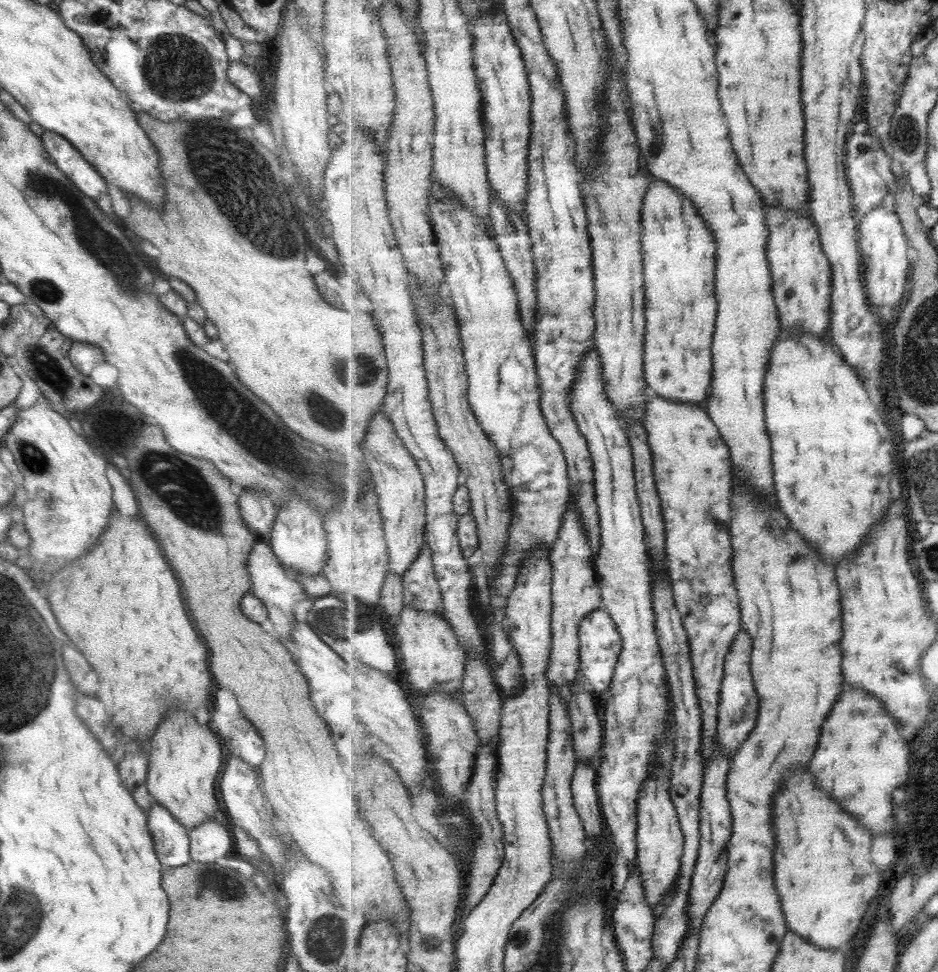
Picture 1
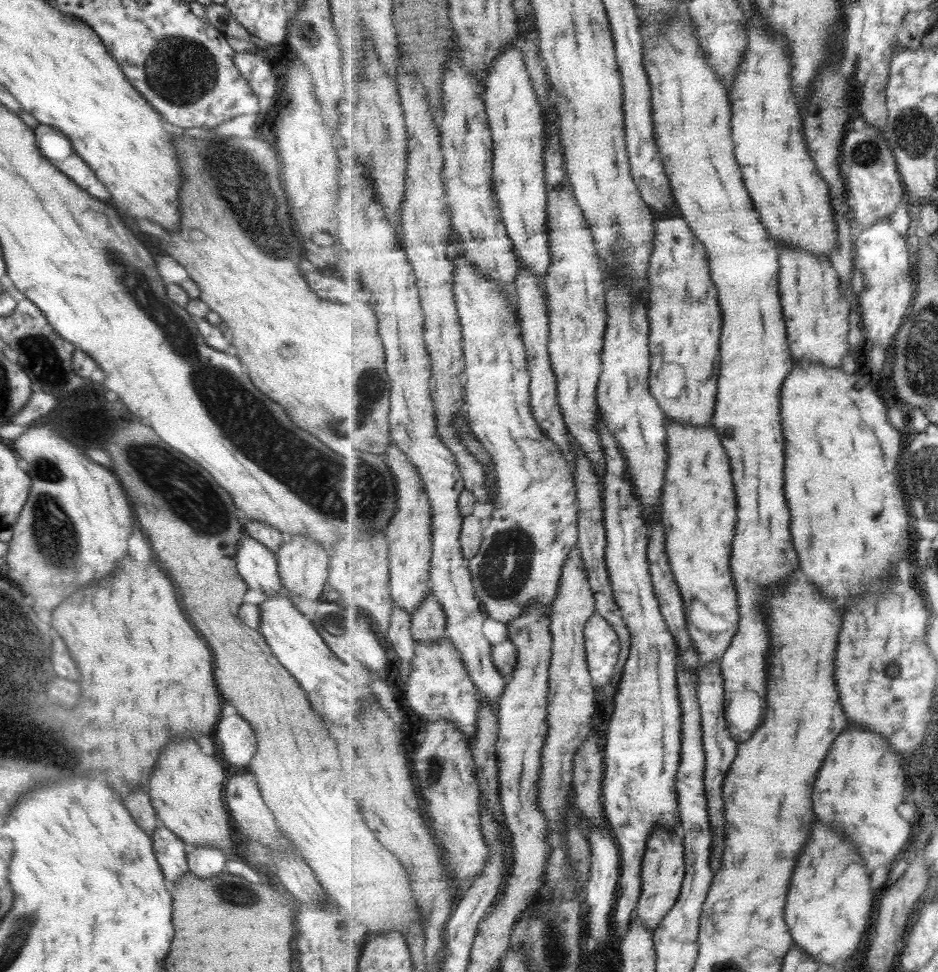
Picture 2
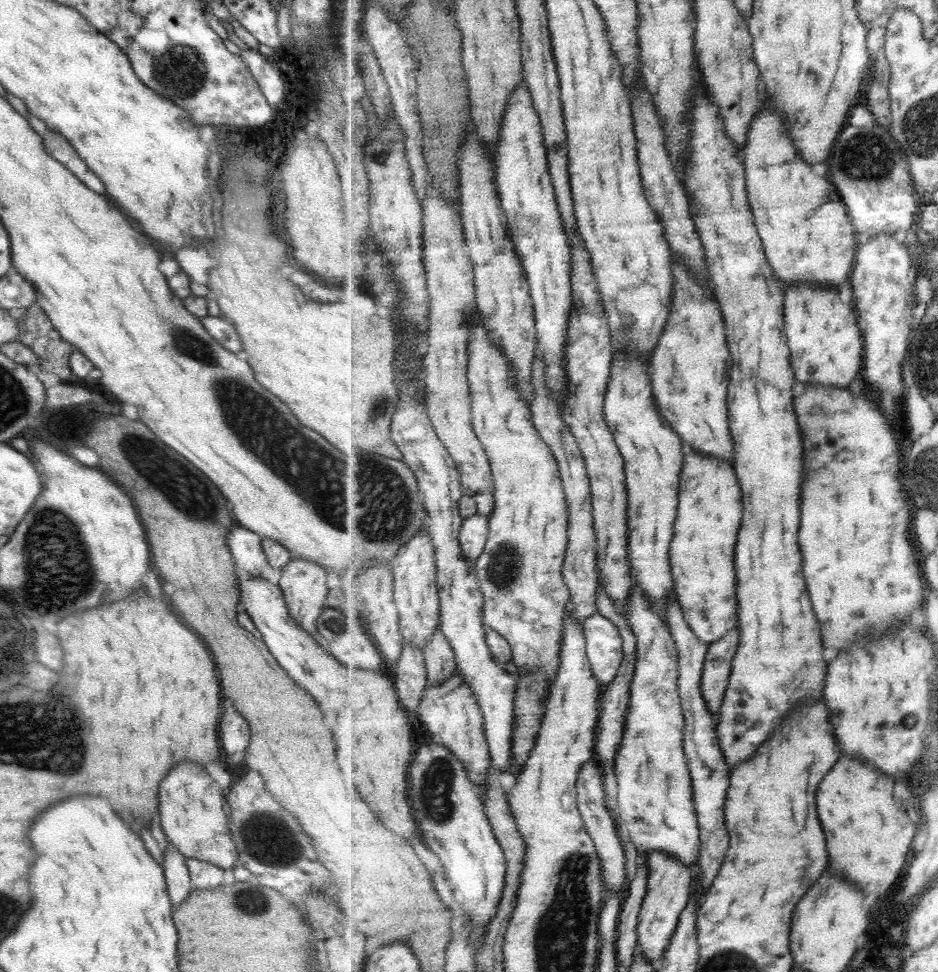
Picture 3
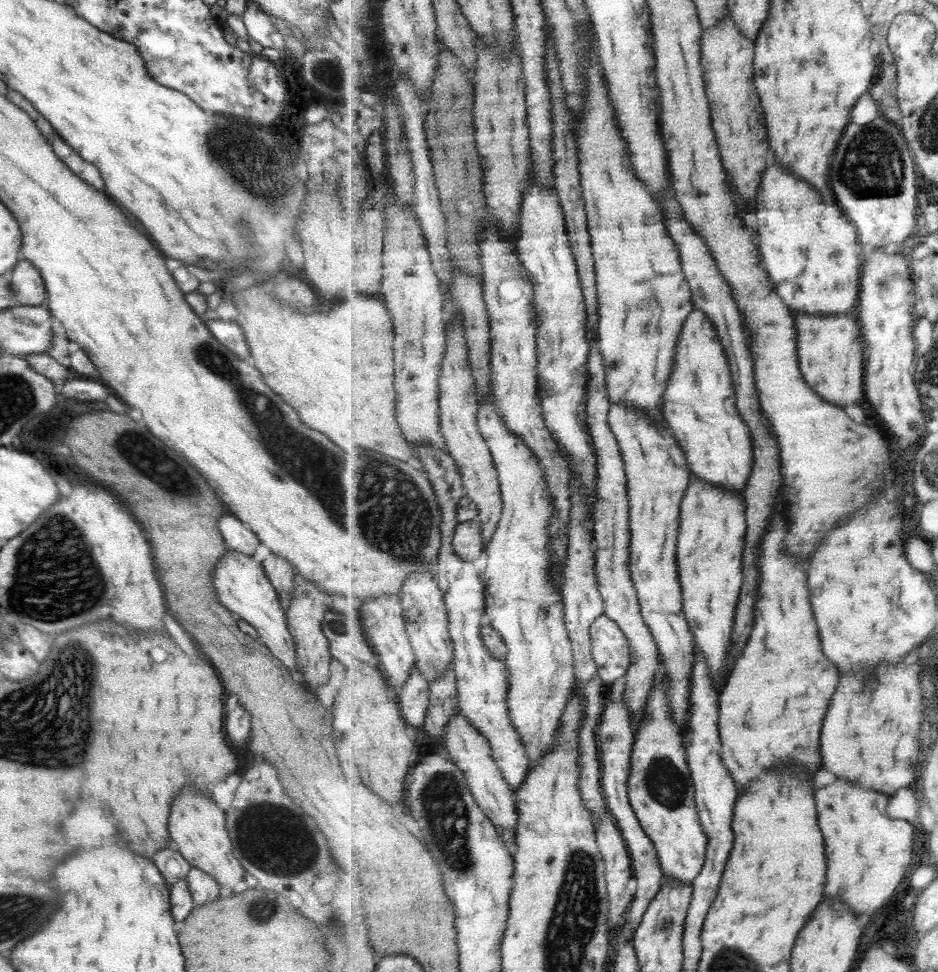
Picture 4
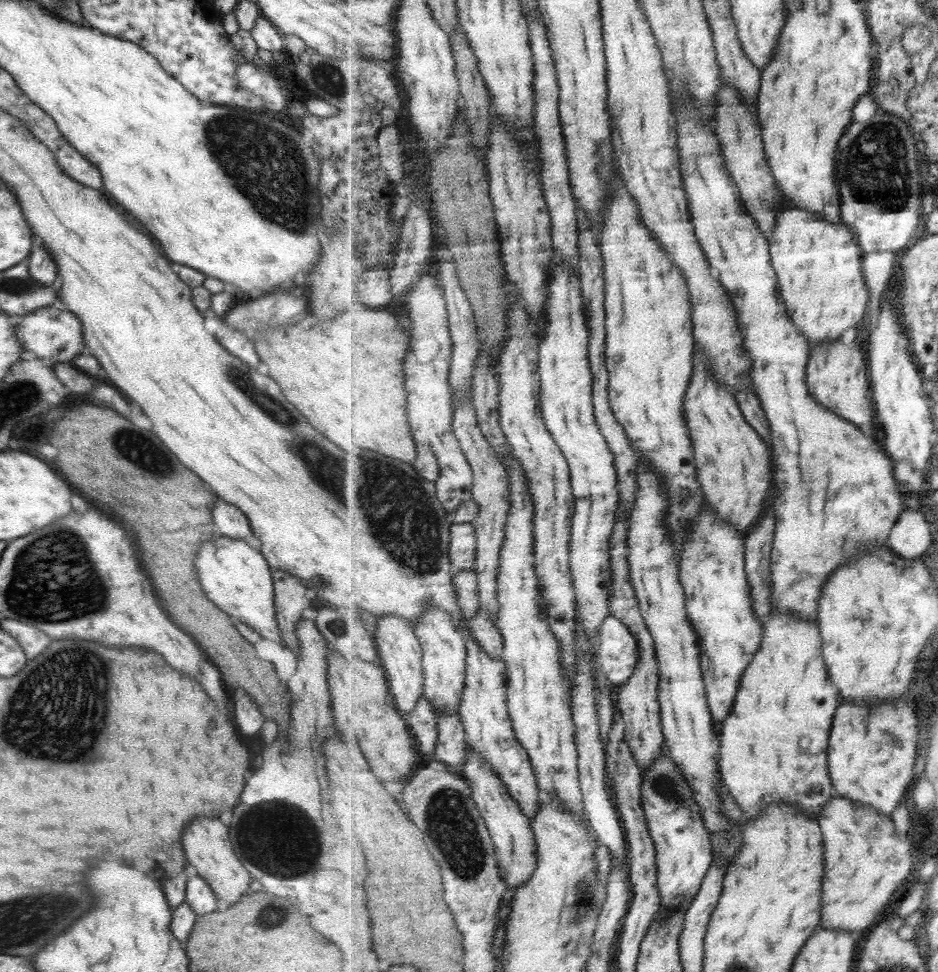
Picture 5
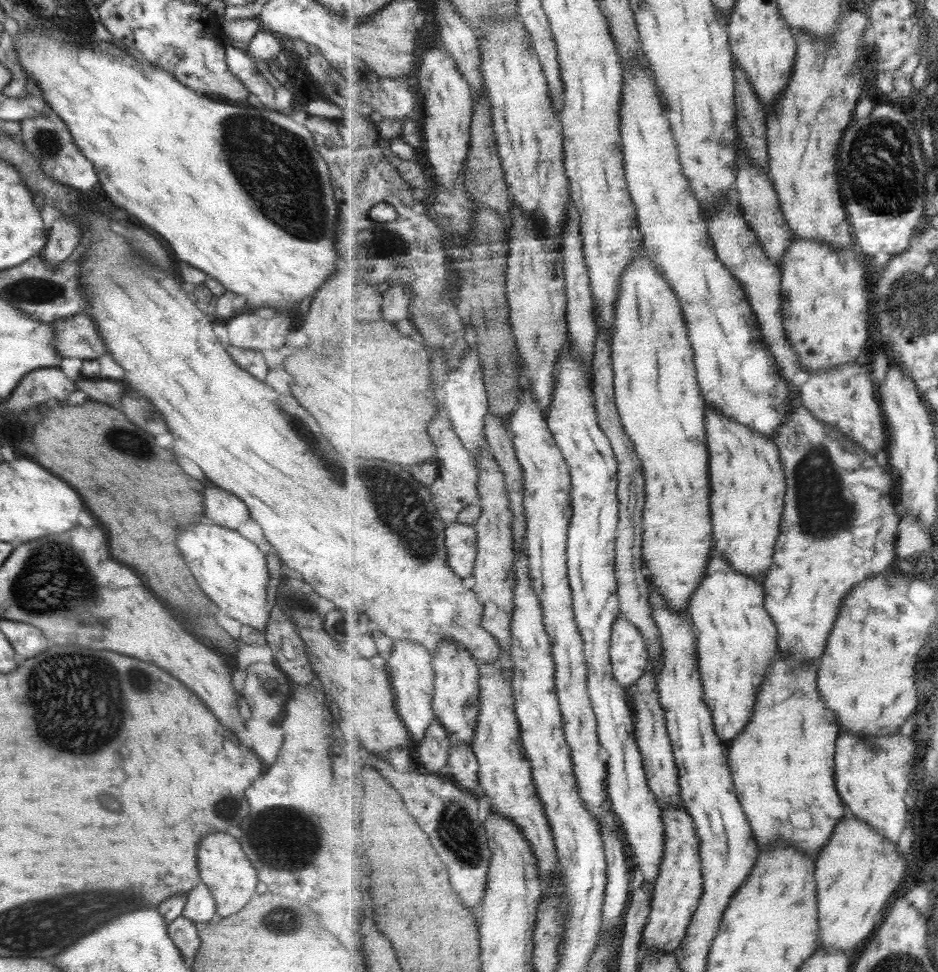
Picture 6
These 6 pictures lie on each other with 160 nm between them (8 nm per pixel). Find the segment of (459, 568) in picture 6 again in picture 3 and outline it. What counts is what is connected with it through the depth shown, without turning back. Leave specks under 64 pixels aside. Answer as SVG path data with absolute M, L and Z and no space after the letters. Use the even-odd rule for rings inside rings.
M481 514L464 519L460 530L460 543L464 557L474 563L485 550L488 541L488 518Z

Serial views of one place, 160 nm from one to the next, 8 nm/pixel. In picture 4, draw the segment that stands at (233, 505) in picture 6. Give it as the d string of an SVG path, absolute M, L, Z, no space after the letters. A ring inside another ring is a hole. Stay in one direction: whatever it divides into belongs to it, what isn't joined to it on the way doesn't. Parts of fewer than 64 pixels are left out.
M234 515L223 516L223 518L219 518L217 526L227 549L240 552L245 556L256 556L260 542L255 533L251 532L240 520L237 520L237 517Z

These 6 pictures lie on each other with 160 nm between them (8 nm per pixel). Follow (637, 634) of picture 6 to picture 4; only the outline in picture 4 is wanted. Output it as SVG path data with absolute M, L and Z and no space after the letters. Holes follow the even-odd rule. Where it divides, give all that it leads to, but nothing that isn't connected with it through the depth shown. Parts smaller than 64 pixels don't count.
M603 614L591 625L593 654L604 684L626 676L632 666L632 647L617 621Z

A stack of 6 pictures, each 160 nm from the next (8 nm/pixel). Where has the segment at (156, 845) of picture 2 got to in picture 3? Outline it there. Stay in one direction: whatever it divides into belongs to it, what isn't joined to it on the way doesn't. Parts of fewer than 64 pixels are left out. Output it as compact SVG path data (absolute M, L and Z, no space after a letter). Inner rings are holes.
M167 841L160 865L162 866L166 891L171 904L180 904L192 890L185 861L186 858Z

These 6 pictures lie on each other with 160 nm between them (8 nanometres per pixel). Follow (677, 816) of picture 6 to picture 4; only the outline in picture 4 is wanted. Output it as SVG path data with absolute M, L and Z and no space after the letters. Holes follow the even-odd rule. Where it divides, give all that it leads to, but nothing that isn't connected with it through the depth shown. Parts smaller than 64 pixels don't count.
M666 670L657 674L656 678L648 718L635 729L629 798L641 827L655 843L665 878L685 881L692 886L704 867L709 836L701 825L696 805L696 785L692 779L684 739L677 722L673 720Z

